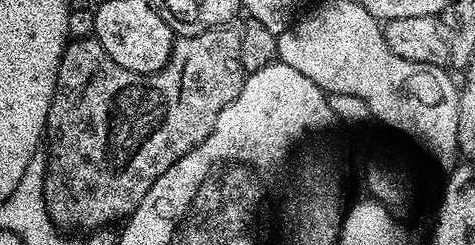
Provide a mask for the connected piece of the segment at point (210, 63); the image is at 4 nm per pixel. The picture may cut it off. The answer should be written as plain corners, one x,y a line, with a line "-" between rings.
234,26
213,27
211,31
205,31
199,35
183,35
175,38
174,52
171,53
170,60
166,62
162,71
157,71
151,75
137,75
128,69
124,69
124,65
116,65
116,61
112,61
112,57
108,57
108,53
104,53
104,49
93,37
82,40
74,37
67,42
62,60
58,62
56,89
52,97
52,105
48,109
48,121
46,122
46,134
44,136
44,147
45,150
50,150
50,155
48,154
46,159
46,180
42,186
42,192
53,223
58,224
59,228
62,229
78,226
86,227
85,229
97,229
114,225
117,219
119,221
125,220
138,208
140,201
144,201
148,189
152,189
152,185
159,177
169,167
176,165
176,161
180,161
180,157
184,157
184,153
188,153
193,147
200,145
200,141
204,141
204,137
208,137
208,133
212,133
212,125
216,123
220,109
224,109
224,105
228,105
238,96
248,74
241,63
242,27

